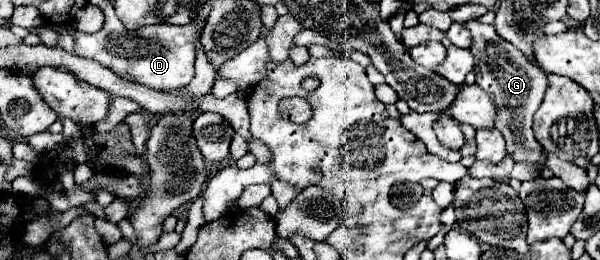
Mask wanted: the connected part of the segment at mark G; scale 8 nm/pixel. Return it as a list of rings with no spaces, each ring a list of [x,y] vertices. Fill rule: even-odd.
[[[465,21],[463,27],[469,29],[473,35],[473,47],[471,47],[471,53],[475,57],[473,73],[477,77],[477,83],[487,93],[491,93],[491,99],[497,107],[495,129],[499,129],[505,139],[507,155],[513,157],[515,163],[519,161],[531,163],[535,173],[541,173],[545,169],[545,149],[537,143],[531,129],[531,121],[547,89],[545,71],[539,65],[527,61],[527,57],[519,49],[515,49],[509,41],[499,37],[493,25],[483,25],[479,21]]]

